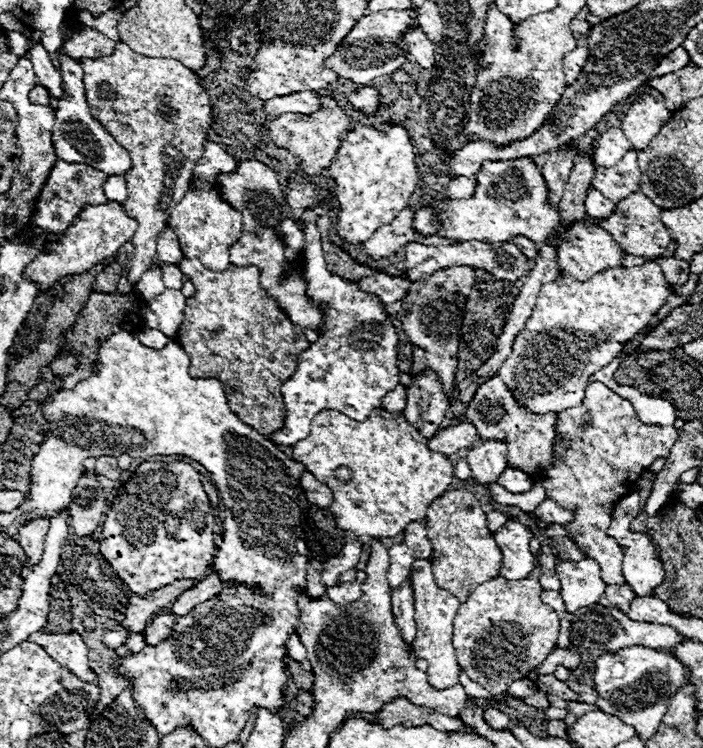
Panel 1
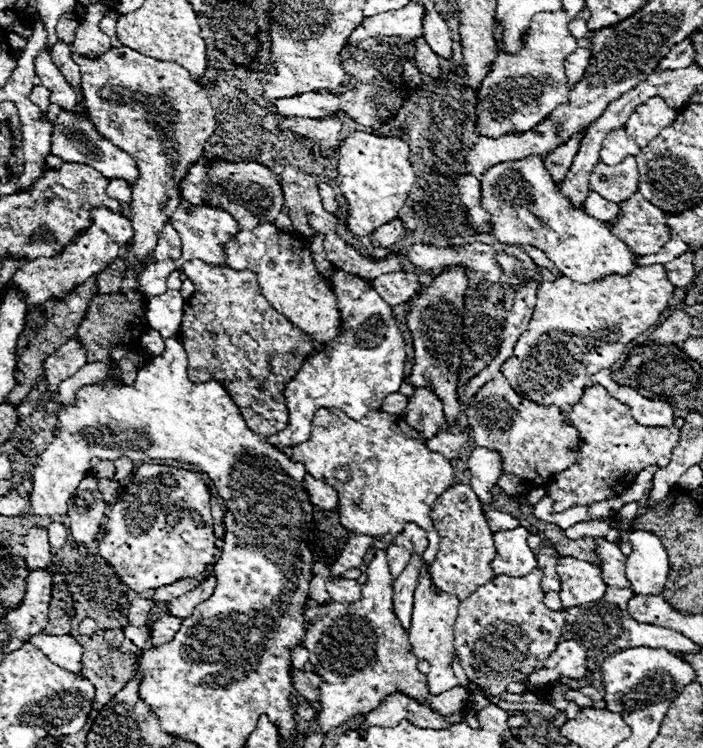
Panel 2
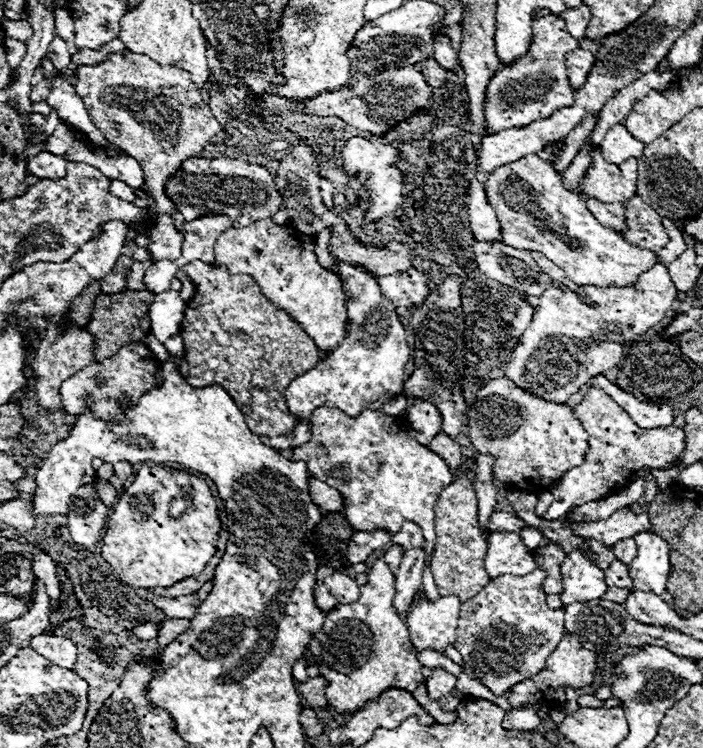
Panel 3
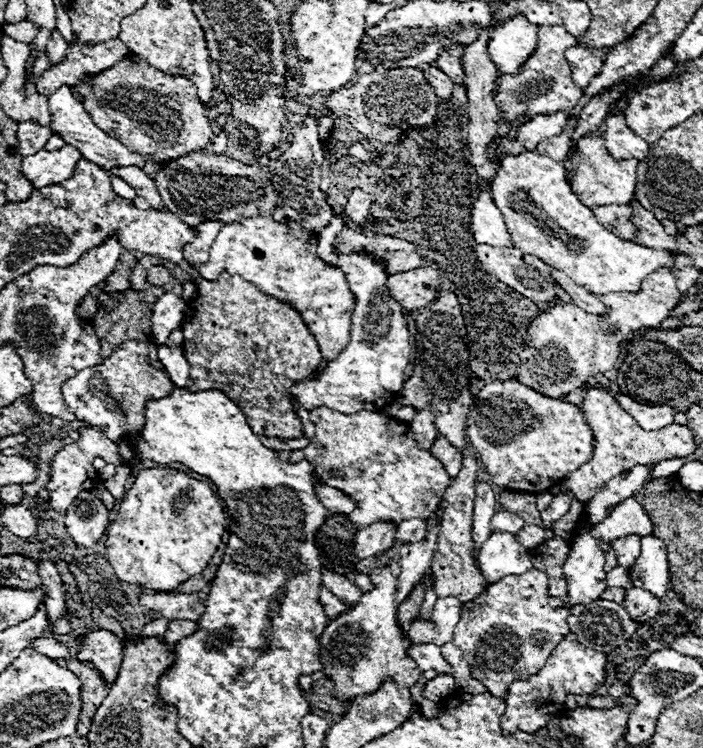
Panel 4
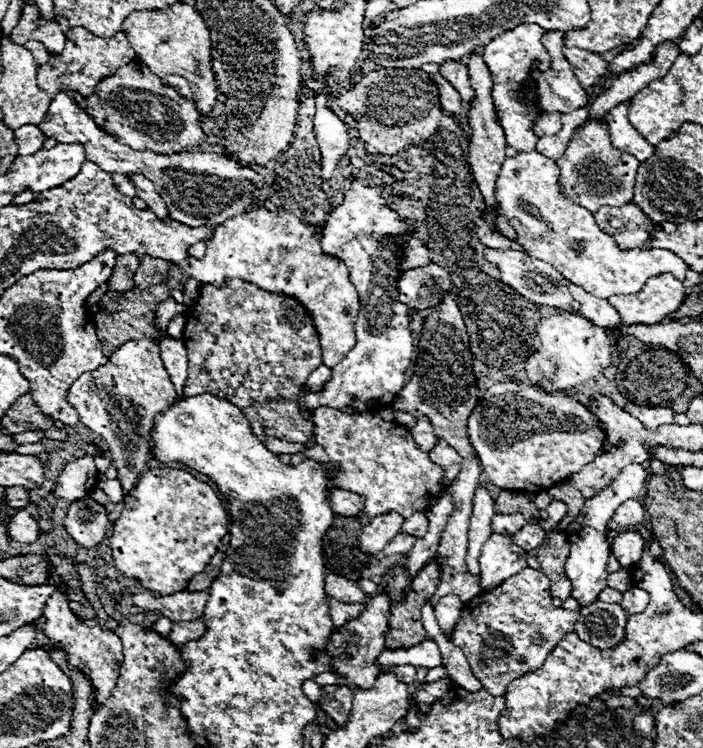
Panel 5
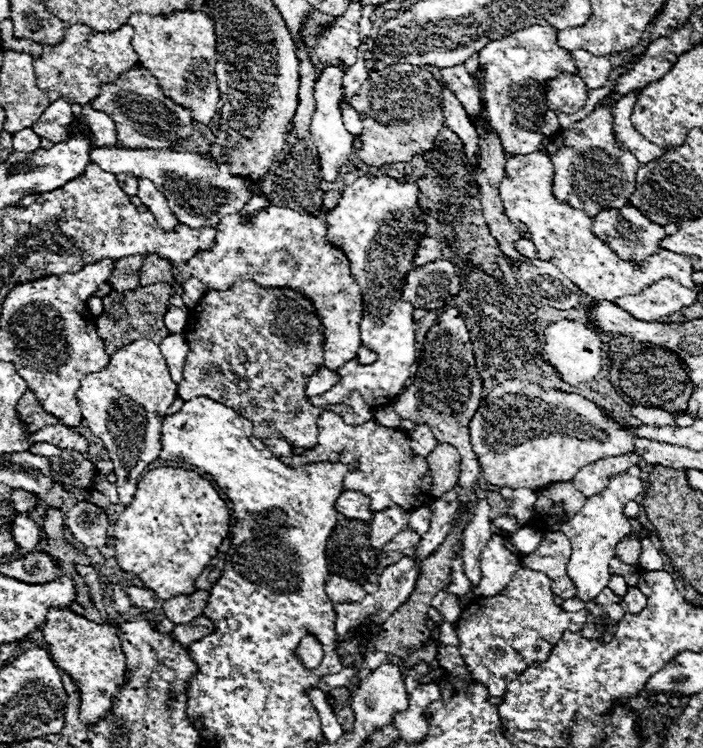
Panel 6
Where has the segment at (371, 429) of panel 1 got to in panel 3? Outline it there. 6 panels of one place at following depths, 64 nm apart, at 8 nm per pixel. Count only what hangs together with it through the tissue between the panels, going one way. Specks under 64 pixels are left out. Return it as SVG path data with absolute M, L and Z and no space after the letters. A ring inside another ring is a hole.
M316 408L312 414L312 438L310 442L294 448L290 460L304 460L312 478L322 480L336 488L344 498L344 520L360 532L374 532L386 530L396 534L406 520L420 524L426 540L424 550L427 554L426 565L422 576L422 589L430 601L440 597L430 570L434 548L436 548L435 512L434 504L438 494L454 482L454 474L450 466L432 450L418 444L416 432L410 428L408 420L402 416L388 416L380 410L366 410L358 418L350 418L338 408Z

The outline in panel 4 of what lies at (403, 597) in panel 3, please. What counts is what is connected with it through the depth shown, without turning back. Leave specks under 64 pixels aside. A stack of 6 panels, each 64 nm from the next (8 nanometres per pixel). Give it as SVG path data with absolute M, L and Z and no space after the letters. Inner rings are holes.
M434 516L428 522L428 536L426 536L424 542L398 548L400 574L396 576L398 578L396 598L394 598L396 606L402 604L410 596L410 592L414 590L418 580L422 580L422 576L430 570L430 562L432 562L432 556L434 556L436 540L438 540L438 516Z

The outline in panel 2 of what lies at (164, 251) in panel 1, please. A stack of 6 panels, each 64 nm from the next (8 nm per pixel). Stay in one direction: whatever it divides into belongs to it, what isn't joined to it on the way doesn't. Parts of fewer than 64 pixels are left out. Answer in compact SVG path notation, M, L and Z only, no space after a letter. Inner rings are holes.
M170 222L164 224L164 230L158 234L158 244L154 248L154 260L178 260L182 250L180 250L180 236L172 228Z

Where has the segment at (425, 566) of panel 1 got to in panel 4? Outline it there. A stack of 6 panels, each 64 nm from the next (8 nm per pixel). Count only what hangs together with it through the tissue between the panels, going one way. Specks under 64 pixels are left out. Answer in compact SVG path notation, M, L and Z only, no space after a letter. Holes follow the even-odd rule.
M454 596L438 598L432 608L430 620L424 620L422 616L418 616L410 624L408 636L412 644L444 646L446 642L452 642L454 628L460 620L460 608L462 608L462 602ZM438 674L436 678L426 682L426 690L422 692L422 696L426 696L428 700L434 700L434 702L440 702L452 690L454 690L454 678L450 674Z

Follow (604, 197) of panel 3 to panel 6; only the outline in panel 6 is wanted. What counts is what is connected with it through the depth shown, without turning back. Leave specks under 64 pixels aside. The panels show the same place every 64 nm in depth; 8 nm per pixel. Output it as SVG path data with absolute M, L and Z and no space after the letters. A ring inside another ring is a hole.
M612 104L596 106L596 110L582 122L574 122L566 132L566 148L552 156L556 170L554 196L562 202L570 202L574 208L582 208L588 216L596 216L602 208L622 208L628 204L634 192L634 176L640 162L628 150L616 144L612 130Z

